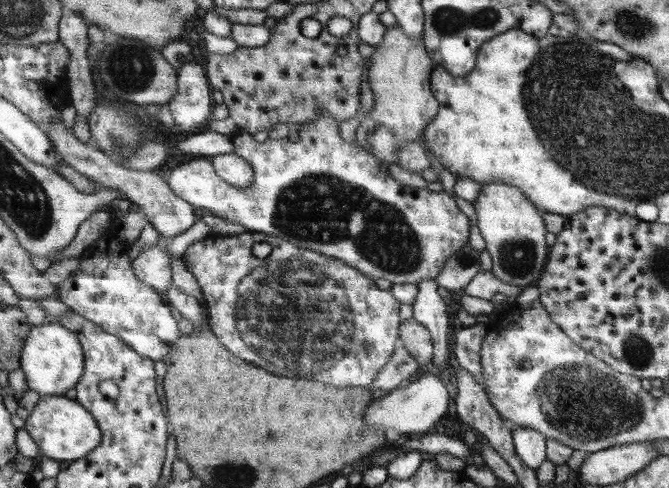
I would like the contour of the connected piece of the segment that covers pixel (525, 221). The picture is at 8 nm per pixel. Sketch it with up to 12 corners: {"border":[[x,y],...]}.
{"border":[[482,185],[474,208],[503,283],[544,270],[543,216],[518,187]]}

